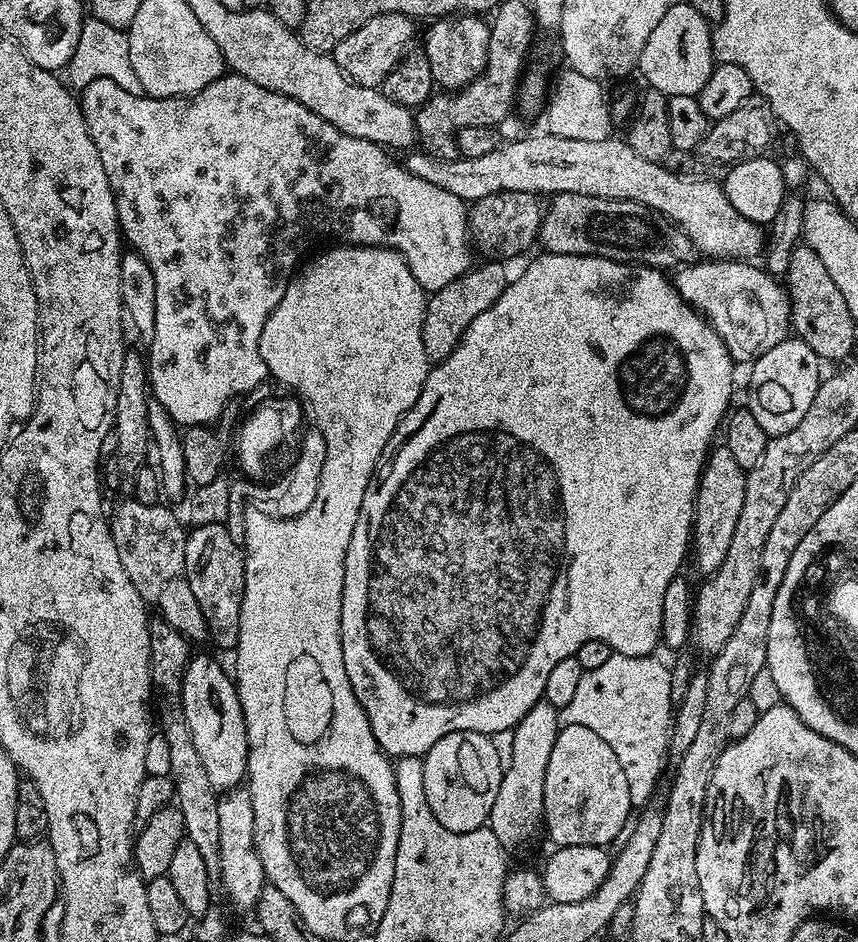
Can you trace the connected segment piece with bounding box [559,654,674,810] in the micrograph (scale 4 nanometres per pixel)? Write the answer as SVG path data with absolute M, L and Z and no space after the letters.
M613 654L594 670L582 674L574 699L559 709L564 724L594 730L614 750L626 774L633 809L649 803L660 780L664 760L669 759L668 733L672 730L674 705L670 700L671 670L667 663L650 656Z

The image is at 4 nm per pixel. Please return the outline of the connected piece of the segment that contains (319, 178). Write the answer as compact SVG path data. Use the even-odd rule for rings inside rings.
M225 74L192 96L170 98L135 96L122 90L110 78L98 78L82 89L78 99L84 121L90 130L90 138L94 146L98 146L98 158L102 158L106 178L110 182L112 193L116 195L116 219L120 221L123 239L127 243L129 240L134 251L146 258L146 266L150 266L150 274L154 274L156 313L154 338L146 348L148 386L151 399L165 407L166 413L177 426L193 428L199 424L215 425L219 421L216 419L223 414L224 407L235 396L244 396L247 392L254 391L263 380L269 379L268 367L266 362L262 362L260 353L262 326L266 326L266 318L270 318L274 306L282 302L282 294L286 294L286 286L301 263L300 255L308 251L311 253L311 248L319 240L332 240L328 242L335 242L340 246L393 248L410 268L410 274L414 274L414 278L428 294L442 290L442 286L450 286L454 278L473 267L474 248L468 235L468 208L465 201L454 198L450 190L442 190L438 186L430 186L430 182L422 182L422 178L414 178L414 174L405 170L403 163L396 161L395 164L388 160L389 153L381 145L354 138L338 130L338 126L330 126L330 122L326 122L294 98L283 96L274 90L266 90L241 76Z

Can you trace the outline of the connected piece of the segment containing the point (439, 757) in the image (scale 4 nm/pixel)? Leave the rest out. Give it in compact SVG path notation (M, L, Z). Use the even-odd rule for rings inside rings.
M483 732L446 734L438 738L434 746L430 746L422 759L422 798L430 806L434 818L438 818L446 830L455 832L469 832L485 827L490 810L494 810L494 798L498 798L498 786L502 786L505 769L491 739Z

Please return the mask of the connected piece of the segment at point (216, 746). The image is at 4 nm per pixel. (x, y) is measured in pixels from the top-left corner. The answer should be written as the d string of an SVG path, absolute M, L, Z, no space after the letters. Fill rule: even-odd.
M193 655L184 671L182 706L186 722L190 722L194 750L198 750L198 759L210 777L210 786L218 794L241 787L248 774L248 735L236 682L229 669L227 672L212 656Z

